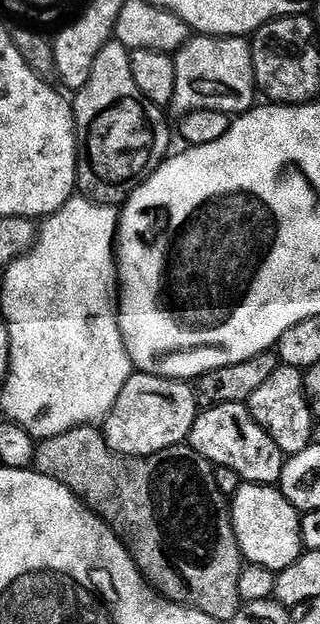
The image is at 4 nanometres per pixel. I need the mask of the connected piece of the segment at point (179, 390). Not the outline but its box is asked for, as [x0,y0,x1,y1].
[101,370,200,459]

